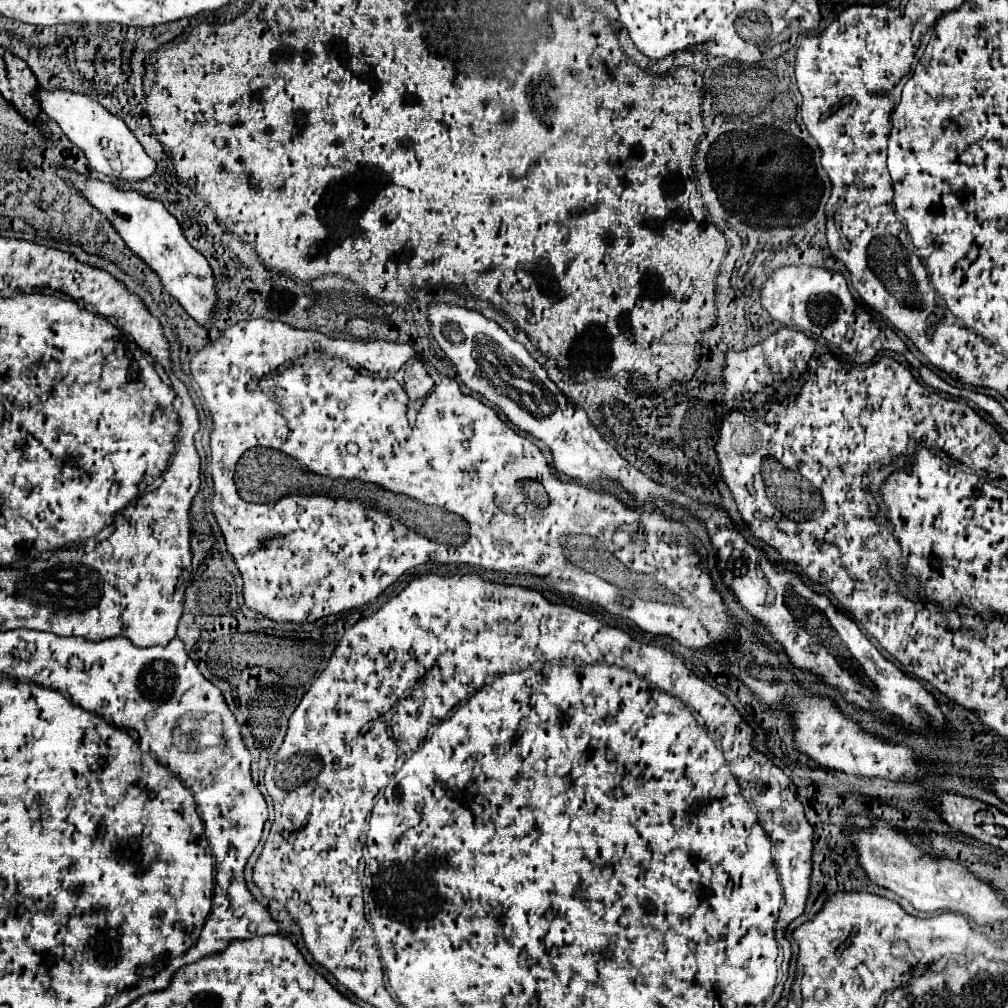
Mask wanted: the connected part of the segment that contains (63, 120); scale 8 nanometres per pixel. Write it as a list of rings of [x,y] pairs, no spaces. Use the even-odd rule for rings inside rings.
[[[39,87],[35,93],[35,99],[39,103],[39,109],[61,127],[61,131],[69,137],[69,141],[75,147],[79,147],[85,153],[89,165],[95,171],[115,181],[129,181],[129,183],[147,179],[149,175],[153,175],[155,161],[145,153],[141,143],[129,131],[129,127],[89,95],[79,91],[59,89],[59,87],[57,89]]]

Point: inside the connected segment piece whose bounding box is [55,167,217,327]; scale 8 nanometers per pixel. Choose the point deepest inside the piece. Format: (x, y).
(144, 224)

